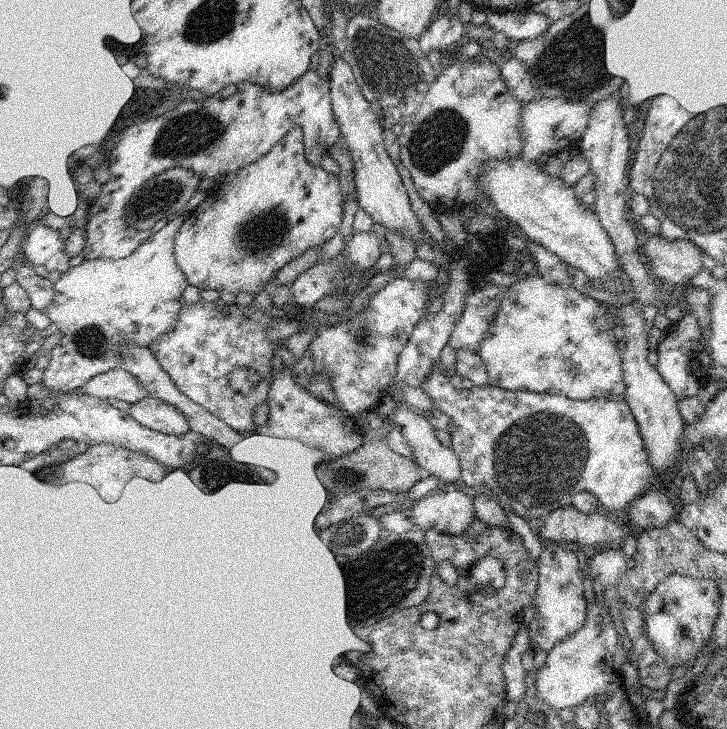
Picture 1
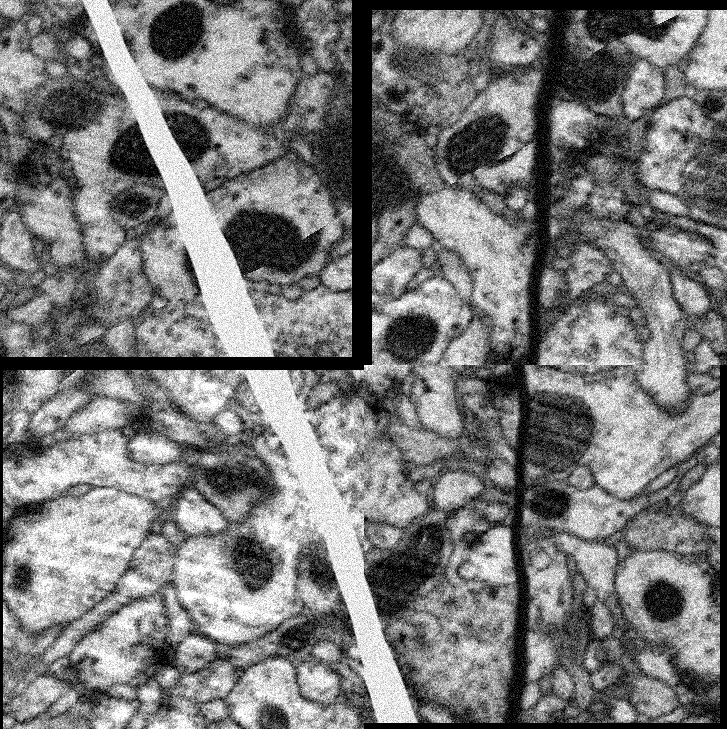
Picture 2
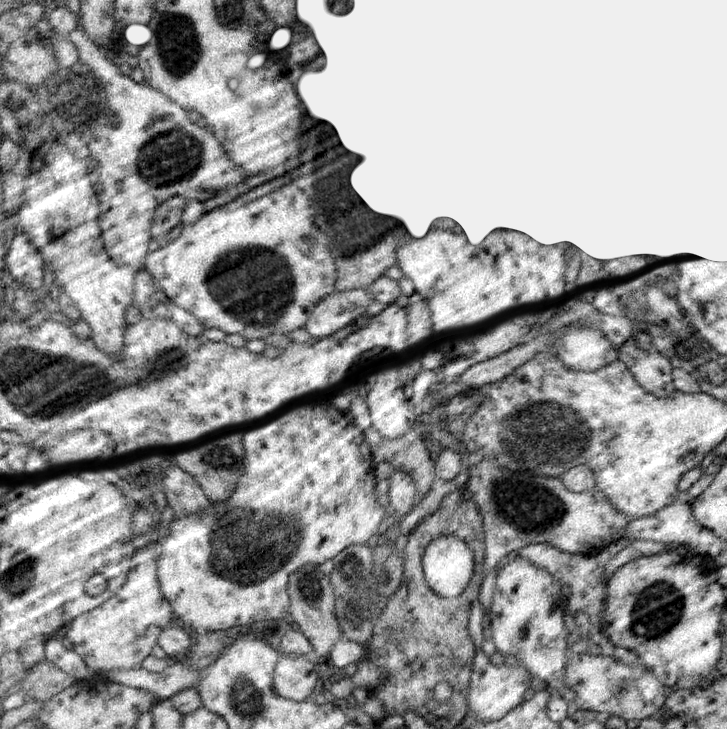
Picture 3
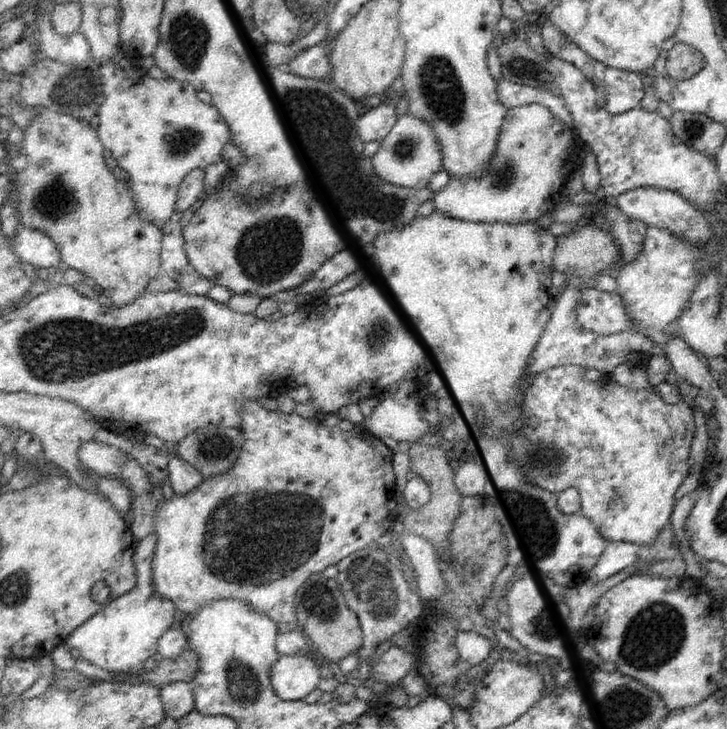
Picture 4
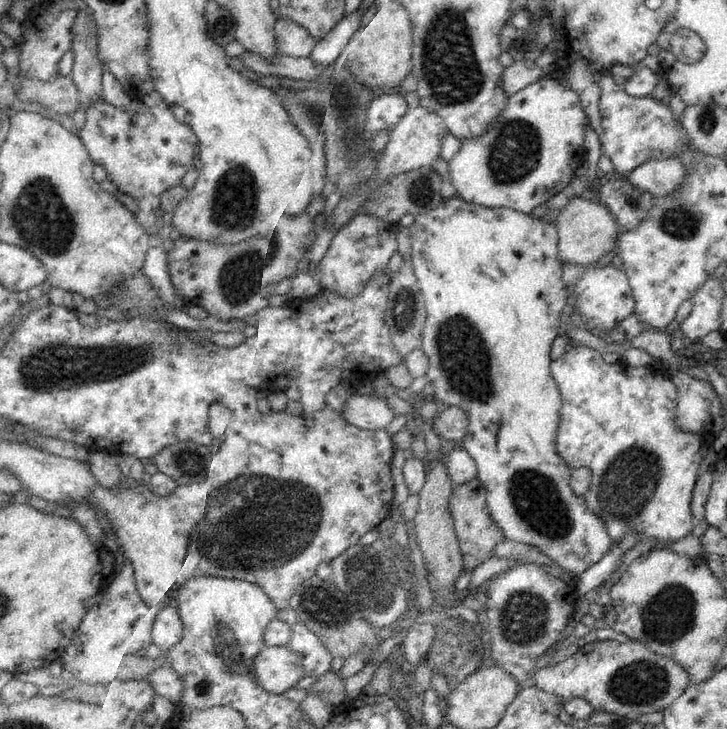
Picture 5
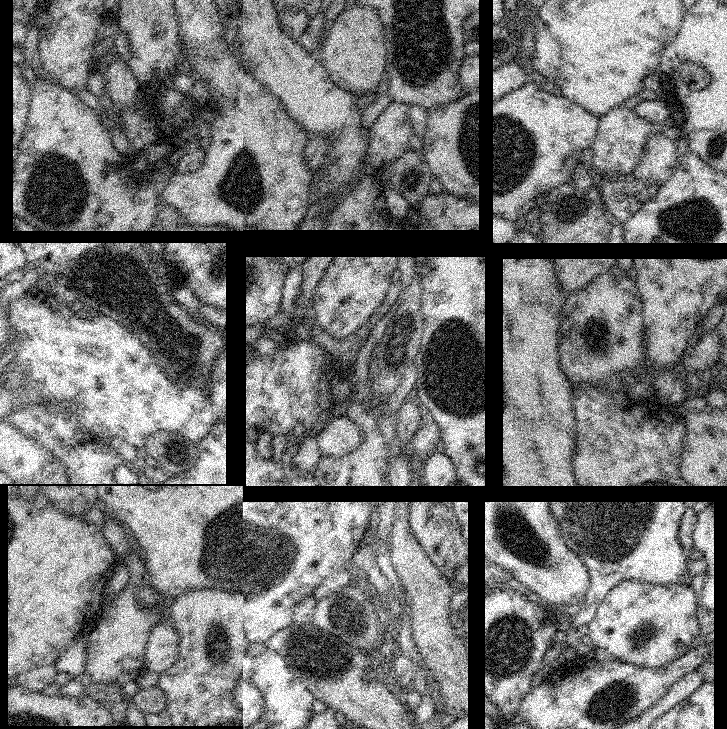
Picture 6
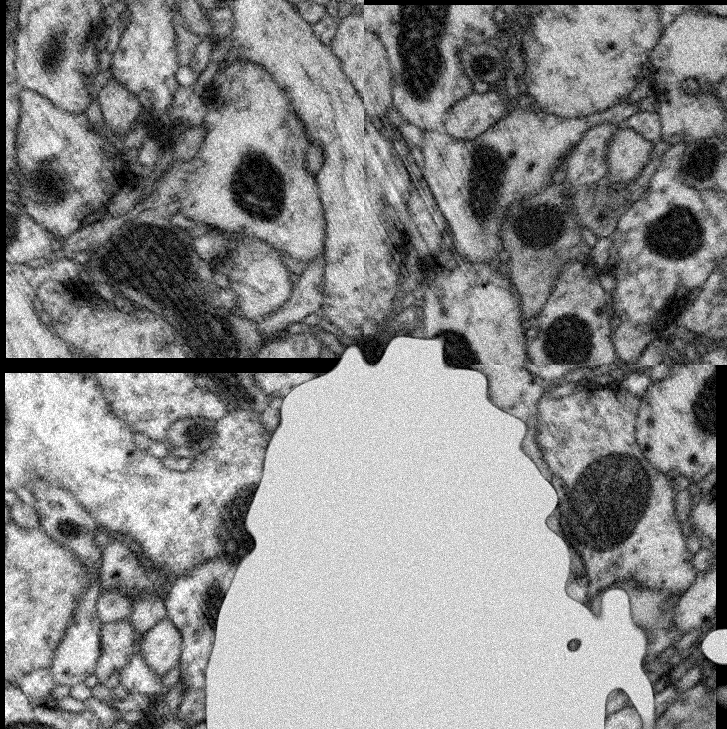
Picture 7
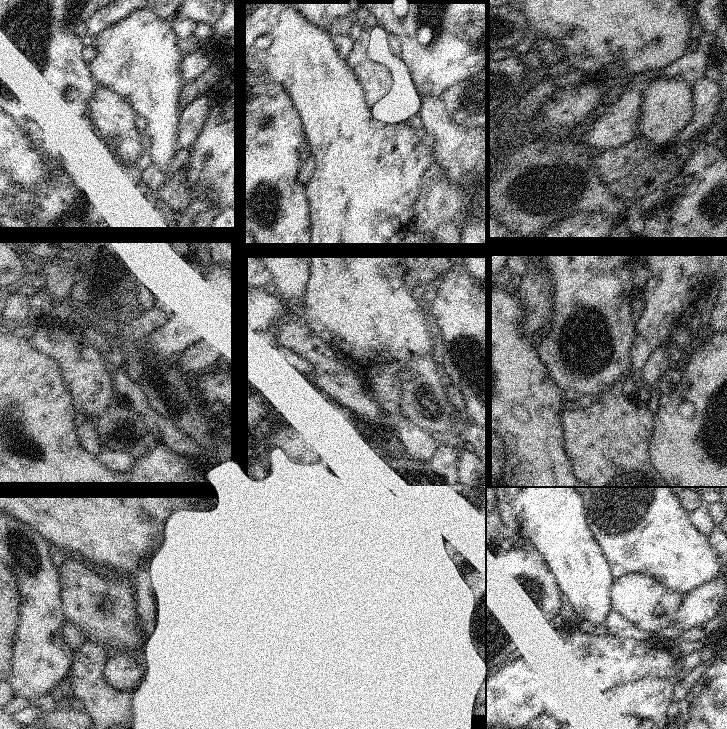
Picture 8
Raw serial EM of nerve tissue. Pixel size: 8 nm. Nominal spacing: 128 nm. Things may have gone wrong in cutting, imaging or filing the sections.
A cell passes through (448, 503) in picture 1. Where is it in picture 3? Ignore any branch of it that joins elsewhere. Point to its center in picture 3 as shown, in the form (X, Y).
(403, 494)

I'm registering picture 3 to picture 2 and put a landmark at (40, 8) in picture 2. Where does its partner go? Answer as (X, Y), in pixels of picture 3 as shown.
(74, 0)

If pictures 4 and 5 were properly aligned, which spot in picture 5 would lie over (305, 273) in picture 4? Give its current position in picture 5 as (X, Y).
(291, 269)

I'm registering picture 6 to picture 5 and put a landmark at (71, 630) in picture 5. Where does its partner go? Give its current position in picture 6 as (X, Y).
(81, 628)

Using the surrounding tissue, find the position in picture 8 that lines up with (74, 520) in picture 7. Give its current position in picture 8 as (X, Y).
(16, 522)

